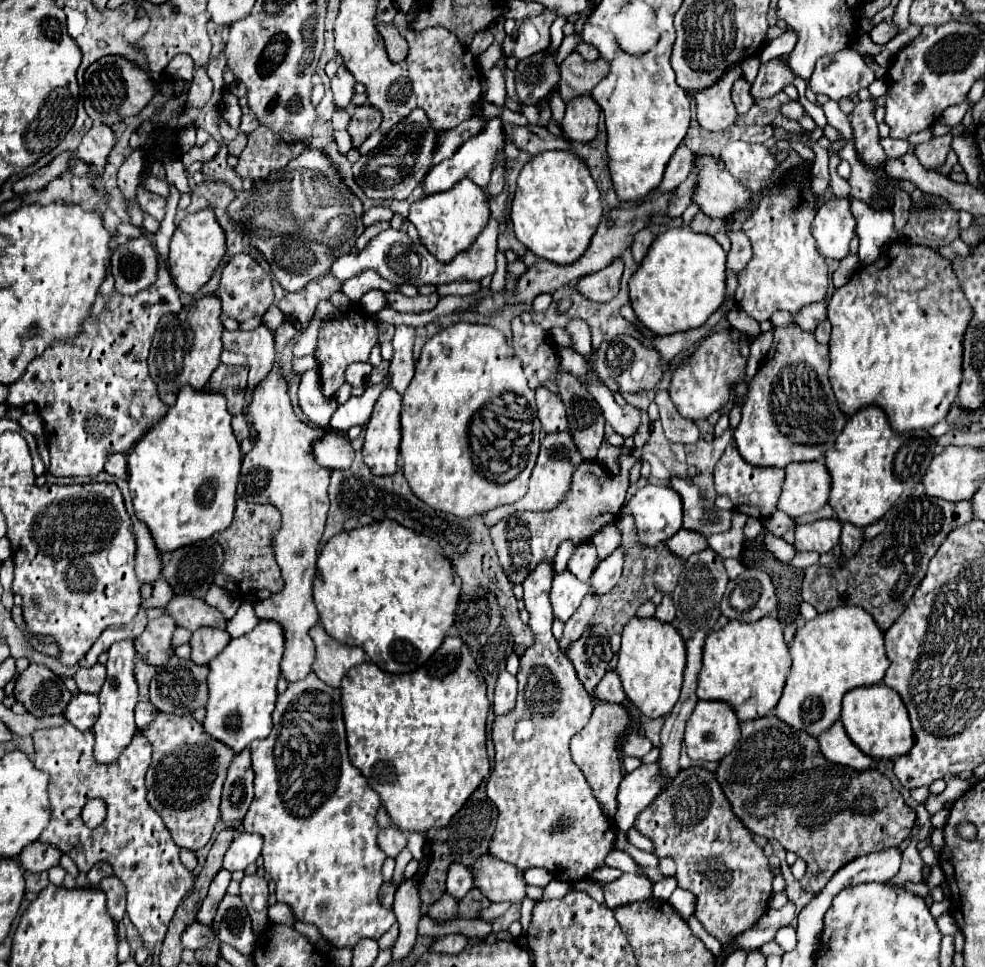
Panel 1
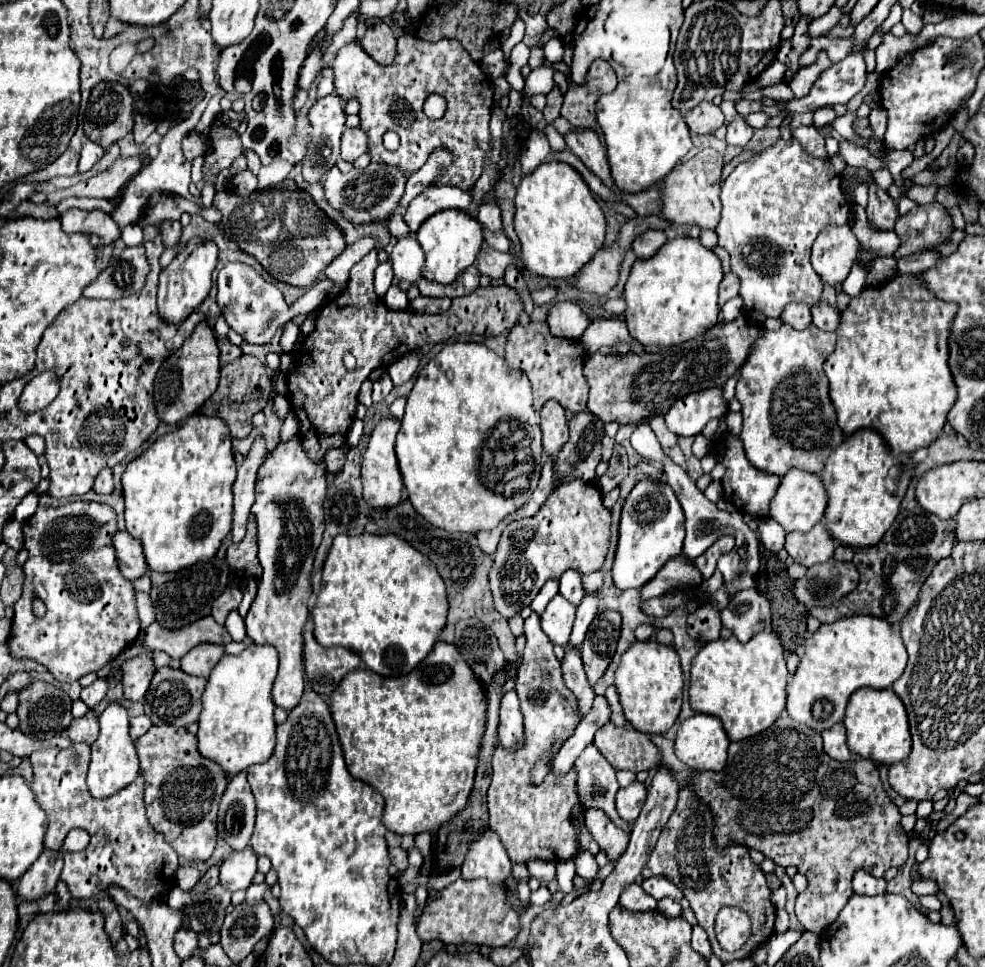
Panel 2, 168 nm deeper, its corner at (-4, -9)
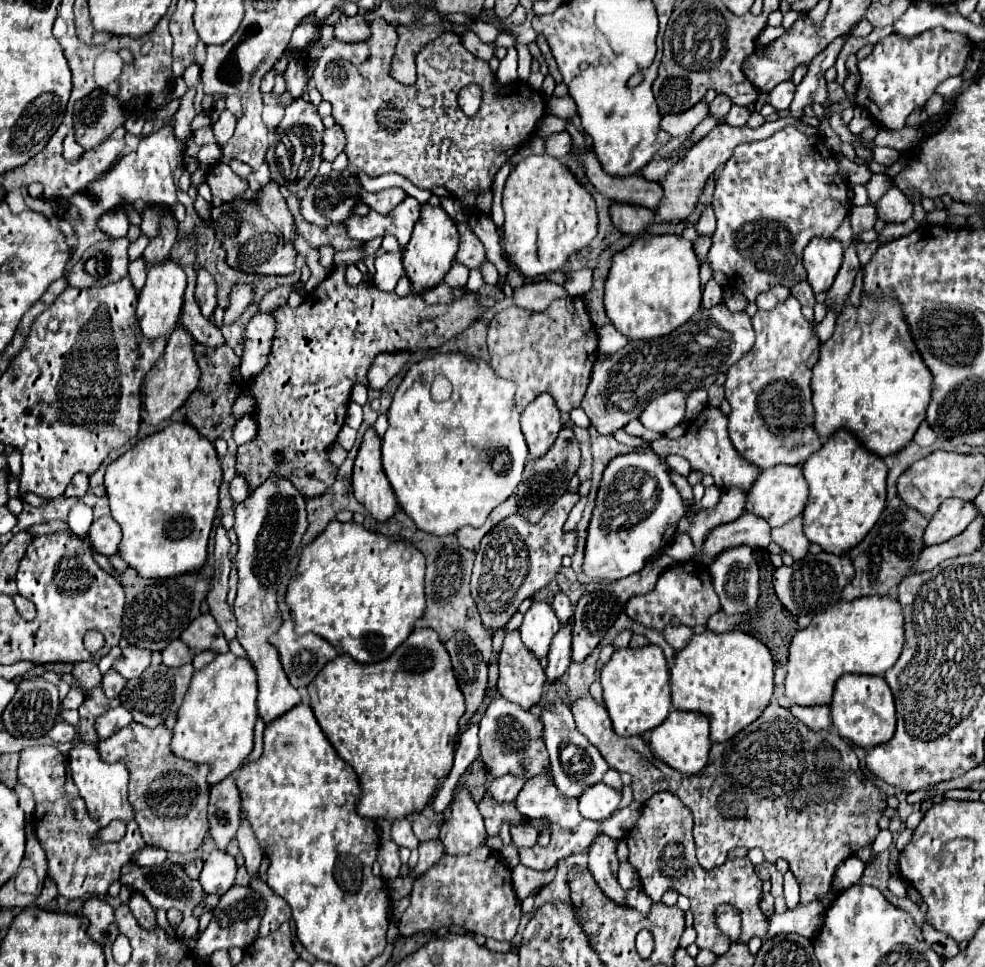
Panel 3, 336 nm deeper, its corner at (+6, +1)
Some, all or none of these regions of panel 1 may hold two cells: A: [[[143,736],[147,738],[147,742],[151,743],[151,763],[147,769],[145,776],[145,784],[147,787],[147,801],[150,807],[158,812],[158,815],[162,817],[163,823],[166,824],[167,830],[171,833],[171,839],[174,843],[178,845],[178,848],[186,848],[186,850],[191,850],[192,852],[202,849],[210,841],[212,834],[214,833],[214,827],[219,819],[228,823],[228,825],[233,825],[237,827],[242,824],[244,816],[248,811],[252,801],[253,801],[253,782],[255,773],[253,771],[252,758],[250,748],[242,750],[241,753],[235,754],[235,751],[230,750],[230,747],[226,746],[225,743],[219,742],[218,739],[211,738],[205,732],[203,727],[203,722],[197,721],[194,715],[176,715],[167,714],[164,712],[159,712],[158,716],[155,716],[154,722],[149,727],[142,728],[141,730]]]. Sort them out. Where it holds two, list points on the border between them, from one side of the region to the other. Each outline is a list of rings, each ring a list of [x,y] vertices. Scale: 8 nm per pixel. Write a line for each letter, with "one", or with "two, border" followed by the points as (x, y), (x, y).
A: two, border (235, 754), (227, 766), (226, 776), (222, 784), (220, 802), (218, 804), (220, 818)

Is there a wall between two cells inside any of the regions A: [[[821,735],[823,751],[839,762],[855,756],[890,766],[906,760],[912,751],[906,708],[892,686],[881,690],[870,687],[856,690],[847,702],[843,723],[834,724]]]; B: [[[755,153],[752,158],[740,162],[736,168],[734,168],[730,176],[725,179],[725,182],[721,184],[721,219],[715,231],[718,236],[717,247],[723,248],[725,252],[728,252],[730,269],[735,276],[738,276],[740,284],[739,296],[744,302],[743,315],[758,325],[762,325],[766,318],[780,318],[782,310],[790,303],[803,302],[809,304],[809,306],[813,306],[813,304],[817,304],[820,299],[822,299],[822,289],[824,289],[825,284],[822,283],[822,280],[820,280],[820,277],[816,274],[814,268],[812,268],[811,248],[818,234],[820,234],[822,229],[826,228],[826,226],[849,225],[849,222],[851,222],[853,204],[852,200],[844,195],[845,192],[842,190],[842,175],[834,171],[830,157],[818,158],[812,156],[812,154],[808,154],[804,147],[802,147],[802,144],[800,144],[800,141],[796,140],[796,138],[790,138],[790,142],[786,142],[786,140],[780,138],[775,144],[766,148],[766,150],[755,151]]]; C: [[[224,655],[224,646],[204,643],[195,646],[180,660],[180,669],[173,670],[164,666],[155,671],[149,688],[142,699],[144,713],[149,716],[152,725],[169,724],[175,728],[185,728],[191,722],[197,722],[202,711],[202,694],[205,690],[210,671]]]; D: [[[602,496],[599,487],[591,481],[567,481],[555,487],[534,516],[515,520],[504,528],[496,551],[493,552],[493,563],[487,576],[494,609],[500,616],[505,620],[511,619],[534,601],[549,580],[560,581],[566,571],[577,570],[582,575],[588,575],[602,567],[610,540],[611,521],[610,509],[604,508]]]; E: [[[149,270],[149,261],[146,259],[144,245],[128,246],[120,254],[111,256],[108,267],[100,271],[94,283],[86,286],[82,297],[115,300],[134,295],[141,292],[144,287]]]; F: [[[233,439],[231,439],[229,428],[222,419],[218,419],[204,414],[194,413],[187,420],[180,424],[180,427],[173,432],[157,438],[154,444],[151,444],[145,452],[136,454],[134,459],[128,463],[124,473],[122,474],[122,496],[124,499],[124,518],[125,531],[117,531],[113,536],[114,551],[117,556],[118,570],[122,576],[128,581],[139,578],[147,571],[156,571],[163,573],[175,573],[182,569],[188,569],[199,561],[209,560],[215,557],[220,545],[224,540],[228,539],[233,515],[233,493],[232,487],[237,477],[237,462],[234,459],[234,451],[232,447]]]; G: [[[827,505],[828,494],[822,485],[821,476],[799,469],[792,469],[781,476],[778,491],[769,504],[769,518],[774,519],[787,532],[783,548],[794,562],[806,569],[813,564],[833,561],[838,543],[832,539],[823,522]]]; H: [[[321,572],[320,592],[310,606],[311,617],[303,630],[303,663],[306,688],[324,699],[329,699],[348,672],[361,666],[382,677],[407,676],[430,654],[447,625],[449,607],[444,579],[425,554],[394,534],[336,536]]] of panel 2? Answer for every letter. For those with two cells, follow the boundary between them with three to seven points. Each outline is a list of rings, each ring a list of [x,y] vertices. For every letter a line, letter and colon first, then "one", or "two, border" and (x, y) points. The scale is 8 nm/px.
A: two, border (843, 723), (846, 731), (847, 747), (854, 755)
B: one
C: two, border (180, 669), (185, 673), (202, 675), (206, 678)
D: one
E: one
F: two, border (125, 531), (140, 542), (141, 552), (149, 570)
G: two, border (822, 521), (820, 520), (808, 531), (794, 530), (787, 533)
H: two, border (310, 619), (313, 636), (319, 643), (325, 646), (341, 645), (350, 649), (363, 665)

